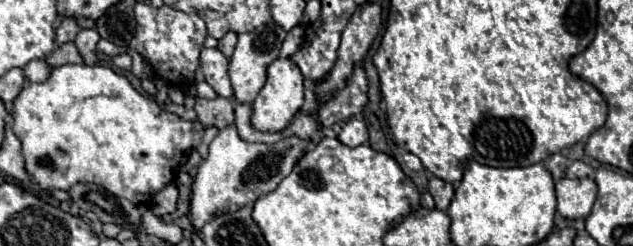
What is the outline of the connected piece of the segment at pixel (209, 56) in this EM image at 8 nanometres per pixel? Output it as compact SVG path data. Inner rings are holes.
M202 49L200 67L204 71L206 83L220 95L232 97L232 83L228 77L228 57L224 57L218 49Z

